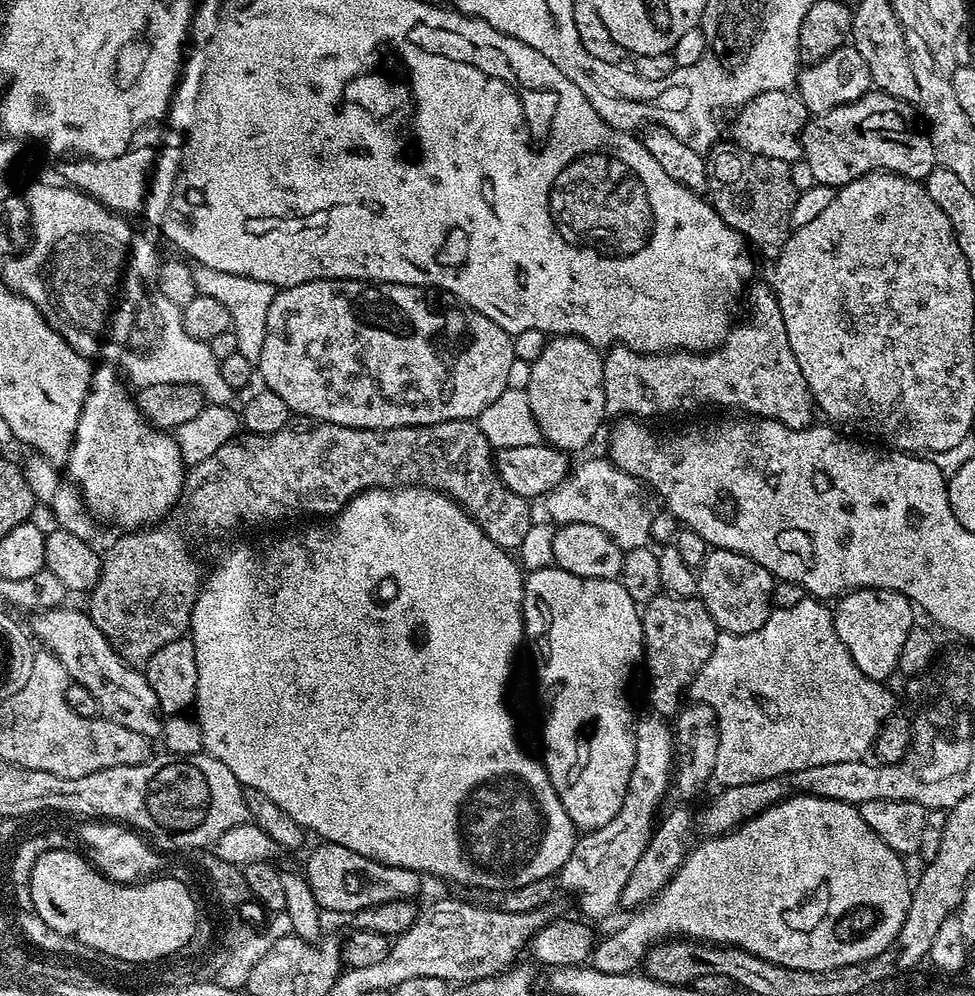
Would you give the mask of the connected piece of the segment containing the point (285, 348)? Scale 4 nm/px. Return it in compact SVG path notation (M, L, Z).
M311 280L298 286L277 291L270 305L266 321L266 338L258 363L258 376L264 379L263 387L278 394L292 414L300 418L334 422L351 428L401 428L422 426L451 420L476 420L498 394L510 387L512 367L516 364L516 344L513 333L502 330L498 322L490 322L486 314L461 304L451 292L433 290L419 284L382 284L371 280Z

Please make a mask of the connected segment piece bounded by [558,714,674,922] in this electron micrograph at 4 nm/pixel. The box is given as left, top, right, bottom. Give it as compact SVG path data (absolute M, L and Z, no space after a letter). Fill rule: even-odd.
M647 715L641 720L639 717L634 724L634 770L630 774L626 798L622 798L622 808L606 822L606 826L585 831L577 839L570 858L566 858L558 873L561 886L576 895L585 912L583 915L592 922L617 911L620 894L628 884L630 874L634 874L642 850L646 850L652 838L656 811L670 788L674 771L674 730L665 717Z

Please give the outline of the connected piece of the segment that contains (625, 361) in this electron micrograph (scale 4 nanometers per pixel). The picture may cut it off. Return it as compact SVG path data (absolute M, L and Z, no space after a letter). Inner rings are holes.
M753 283L746 292L746 304L748 300L748 312L752 317L745 324L737 323L728 333L723 344L719 348L713 348L710 352L636 352L633 348L627 348L624 344L615 345L603 353L604 357L604 393L606 394L605 413L612 418L648 418L644 416L672 416L675 412L692 412L695 408L741 408L741 413L752 418L777 420L794 430L813 427L812 412L814 413L814 401L810 386L806 386L806 378L802 378L802 370L798 370L798 358L794 350L790 350L790 342L786 338L786 322L780 313L778 298L767 283Z

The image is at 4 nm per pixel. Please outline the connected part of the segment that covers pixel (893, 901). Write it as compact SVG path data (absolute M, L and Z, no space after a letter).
M793 794L783 802L771 804L764 812L751 816L739 828L725 832L723 836L704 838L696 849L685 855L680 869L670 878L668 885L647 904L641 904L631 913L632 916L617 932L612 932L604 941L597 943L590 957L591 967L602 974L622 974L632 972L643 961L649 948L659 944L661 940L684 937L697 942L707 942L717 946L741 948L758 958L766 958L766 962L774 962L778 966L790 966L790 970L834 970L834 966L850 966L850 962L866 962L866 958L874 958L874 954L882 954L898 938L902 926L908 917L912 901L913 885L908 884L908 872L904 869L905 861L899 852L890 850L866 822L862 822L859 807L843 804L837 800L827 800L821 796L805 796Z

